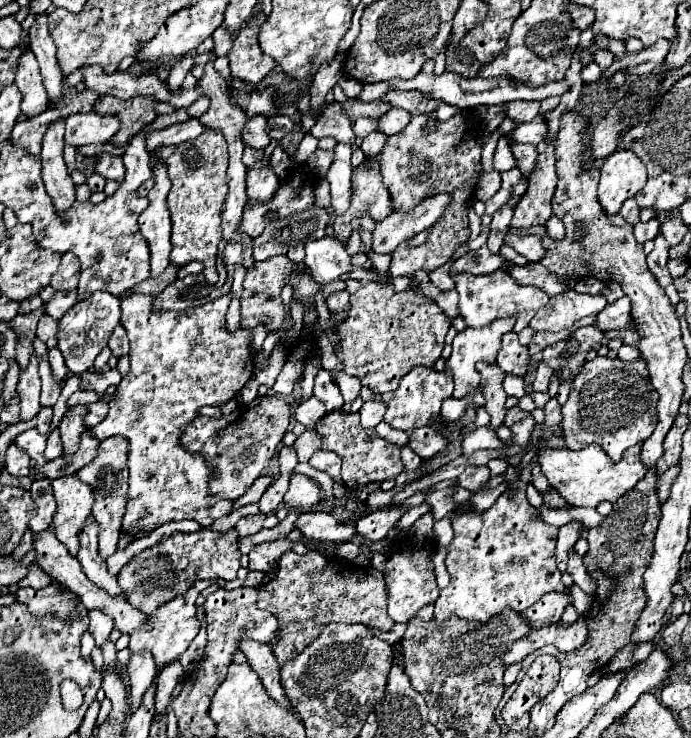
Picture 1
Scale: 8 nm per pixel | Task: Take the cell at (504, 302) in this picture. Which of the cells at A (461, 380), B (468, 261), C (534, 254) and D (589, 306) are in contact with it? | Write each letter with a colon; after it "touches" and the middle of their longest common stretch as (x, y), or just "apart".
A: touches (494, 320)
B: touches (477, 274)
C: apart
D: touches (537, 311)

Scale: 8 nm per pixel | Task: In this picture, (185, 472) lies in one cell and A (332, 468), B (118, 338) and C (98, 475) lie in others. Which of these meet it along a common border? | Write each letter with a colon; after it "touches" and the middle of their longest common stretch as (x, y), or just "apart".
A: apart
B: touches (127, 336)
C: touches (128, 474)

